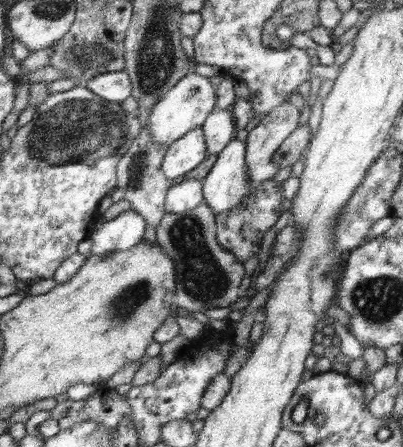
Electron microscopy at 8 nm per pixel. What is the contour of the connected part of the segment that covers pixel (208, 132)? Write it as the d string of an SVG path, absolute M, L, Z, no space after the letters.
M213 110L202 125L208 154L218 154L236 138L236 121L228 110Z

